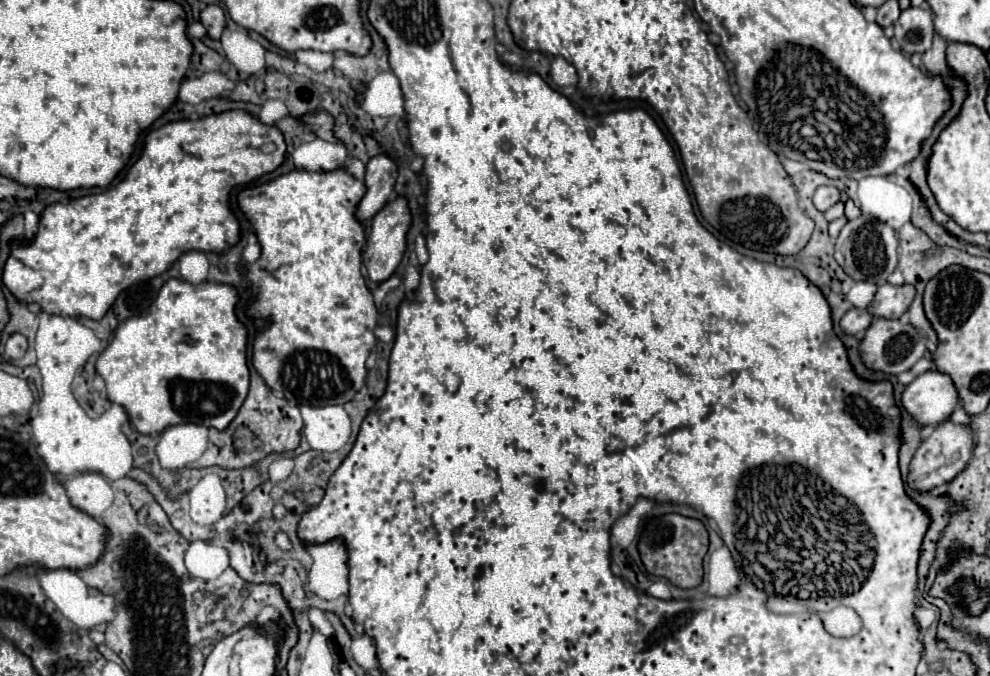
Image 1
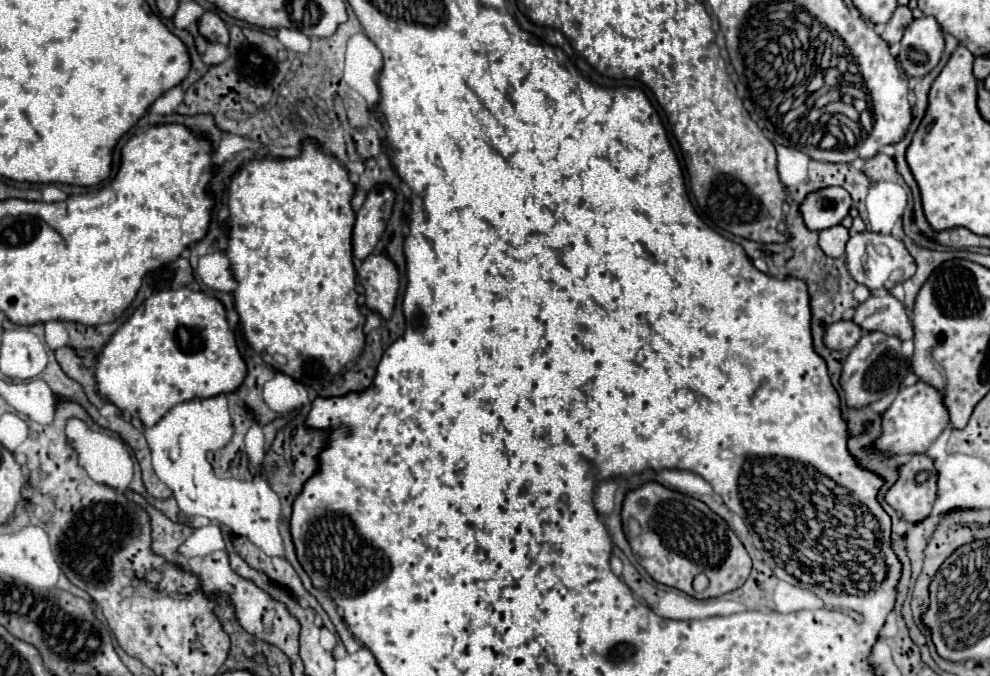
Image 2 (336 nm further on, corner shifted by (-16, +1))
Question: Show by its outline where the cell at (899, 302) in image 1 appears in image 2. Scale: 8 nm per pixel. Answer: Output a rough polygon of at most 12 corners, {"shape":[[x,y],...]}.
{"shape":[[890,293],[868,297],[852,321],[900,341],[914,337],[904,305]]}

